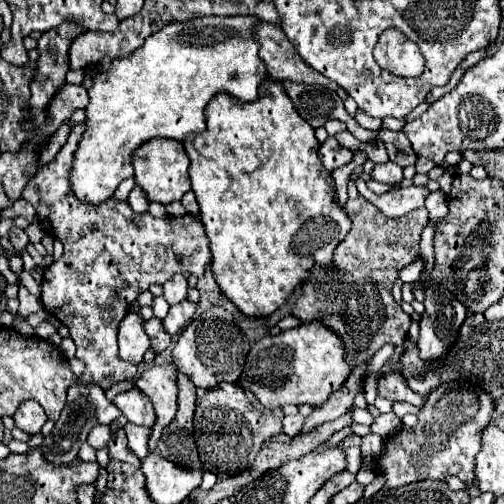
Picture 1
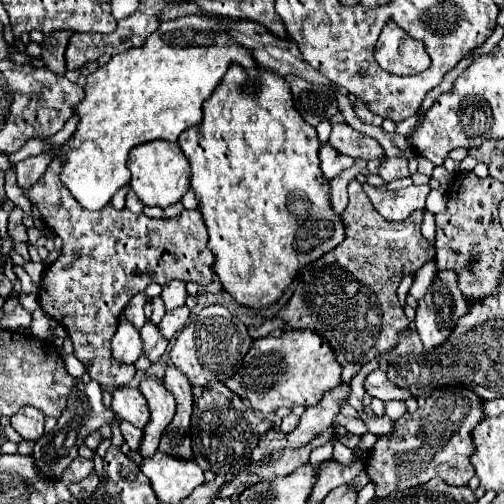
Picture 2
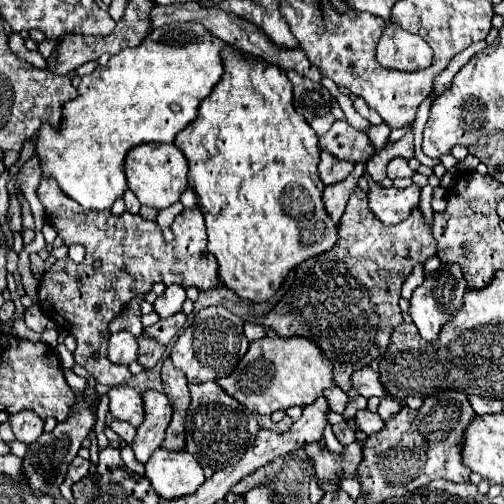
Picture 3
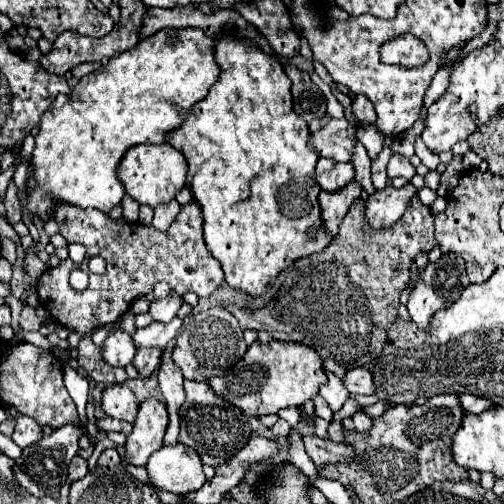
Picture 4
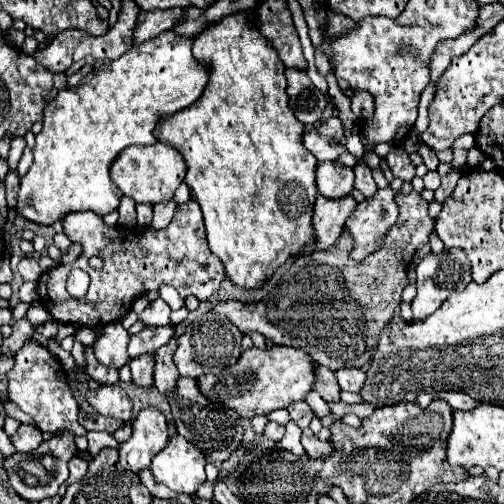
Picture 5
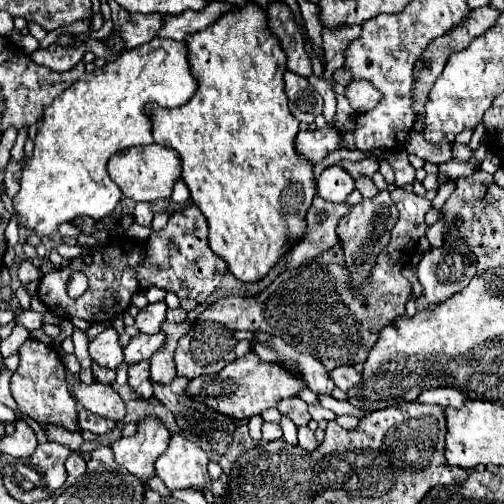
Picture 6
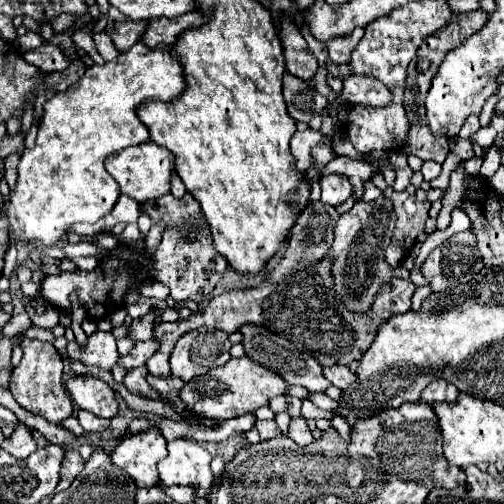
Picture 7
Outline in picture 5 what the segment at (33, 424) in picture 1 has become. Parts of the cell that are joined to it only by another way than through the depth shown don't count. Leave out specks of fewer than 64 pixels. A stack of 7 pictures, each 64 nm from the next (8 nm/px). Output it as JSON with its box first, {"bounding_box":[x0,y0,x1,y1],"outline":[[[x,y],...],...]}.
{"bounding_box":[10,424,42,452],"outline":[[[20,424],[18,432],[10,438],[10,442],[14,444],[16,452],[32,452],[42,442],[42,434],[38,428],[32,428],[28,424]]]}

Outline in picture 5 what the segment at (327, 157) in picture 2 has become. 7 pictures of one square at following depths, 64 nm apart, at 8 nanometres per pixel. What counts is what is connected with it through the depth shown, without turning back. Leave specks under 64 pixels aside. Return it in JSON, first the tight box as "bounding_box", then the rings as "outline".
{"bounding_box":[316,162,354,198],"outline":[[[320,162],[316,170],[318,192],[326,198],[344,198],[354,188],[354,170],[340,162]]]}

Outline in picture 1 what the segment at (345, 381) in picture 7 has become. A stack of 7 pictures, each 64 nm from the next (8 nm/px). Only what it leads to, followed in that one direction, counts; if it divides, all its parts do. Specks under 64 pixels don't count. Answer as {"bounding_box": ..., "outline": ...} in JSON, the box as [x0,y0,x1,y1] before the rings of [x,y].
{"bounding_box":[378,372,426,408],"outline":[[[388,372],[388,374],[382,374],[378,378],[378,396],[382,398],[388,398],[392,402],[400,400],[400,402],[410,402],[414,404],[416,408],[422,408],[424,406],[424,400],[426,396],[420,396],[416,392],[412,392],[406,384],[406,380],[398,374],[398,372]]]}

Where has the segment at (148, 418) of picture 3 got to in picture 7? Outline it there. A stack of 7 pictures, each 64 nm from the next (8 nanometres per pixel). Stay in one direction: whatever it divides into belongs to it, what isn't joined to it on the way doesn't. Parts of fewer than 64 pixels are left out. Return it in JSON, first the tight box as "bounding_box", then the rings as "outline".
{"bounding_box":[112,430,166,488],"outline":[[[160,430],[126,436],[112,452],[112,462],[126,470],[138,488],[152,488],[160,482],[156,464],[166,456],[166,440]]]}

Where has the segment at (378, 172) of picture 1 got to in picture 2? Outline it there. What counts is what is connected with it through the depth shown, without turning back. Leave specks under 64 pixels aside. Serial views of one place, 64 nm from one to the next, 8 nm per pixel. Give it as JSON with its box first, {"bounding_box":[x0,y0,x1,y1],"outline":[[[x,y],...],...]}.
{"bounding_box":[380,158,410,182],"outline":[[[388,158],[388,160],[380,166],[380,176],[382,176],[386,182],[392,182],[392,180],[396,180],[396,178],[406,178],[406,176],[410,176],[408,162],[402,160],[402,158]]]}

